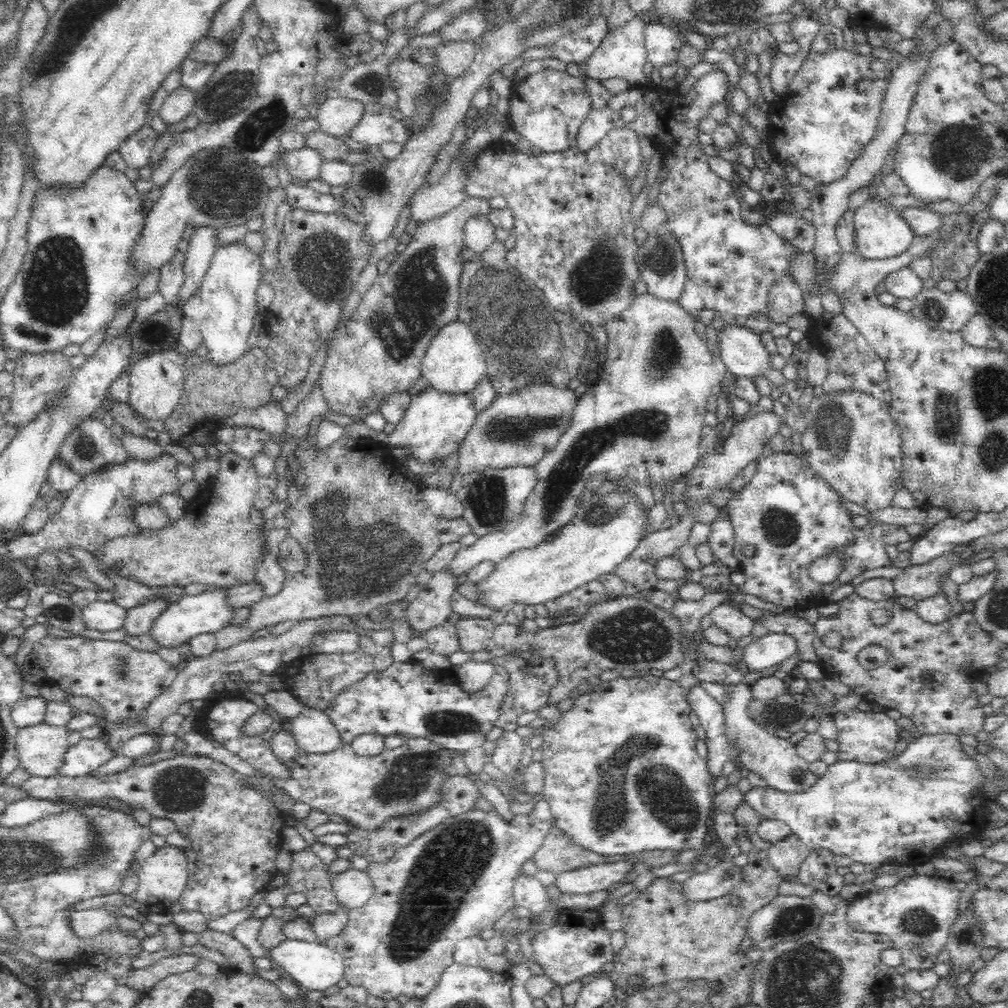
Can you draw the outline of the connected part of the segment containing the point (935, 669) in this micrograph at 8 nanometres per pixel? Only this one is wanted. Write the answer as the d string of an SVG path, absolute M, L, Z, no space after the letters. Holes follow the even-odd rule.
M852 593L837 603L839 605L837 614L828 617L820 616L812 625L811 652L826 678L846 684L850 690L866 698L866 702L878 704L886 711L910 718L920 735L976 735L983 730L983 722L987 714L978 703L979 696L972 689L972 684L979 680L984 673L984 668L1000 662L1000 652L1007 645L984 632L975 622L972 611L964 611L962 614L951 615L946 620L930 623L930 621L924 622L916 610L899 605L894 598L884 602L872 602ZM871 610L885 610L889 614L888 622L874 623L870 618ZM831 630L838 632L842 638L842 644L838 648L830 648L822 643L824 635ZM870 645L882 646L887 652L887 661L882 667L868 670L860 667L856 654Z

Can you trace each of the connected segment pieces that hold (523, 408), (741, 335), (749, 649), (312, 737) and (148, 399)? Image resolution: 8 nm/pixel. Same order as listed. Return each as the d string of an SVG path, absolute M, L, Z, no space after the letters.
M529 385L516 395L497 396L487 410L477 414L473 428L453 459L458 463L456 472L481 471L487 468L533 467L546 452L551 451L558 444L562 432L570 424L573 408L576 404L578 404L578 397L574 391L567 387L556 389L550 385L541 385L540 387Z
M736 322L724 323L716 340L721 362L736 378L754 380L758 376L764 377L770 371L770 355L766 353L758 333L751 328L737 326Z
M768 633L748 644L742 652L742 663L750 672L762 672L784 662L798 652L796 642L787 635Z
M302 708L300 714L288 722L301 753L332 752L341 742L338 729L322 710Z
M174 351L148 353L127 370L130 384L128 407L146 422L165 422L173 416L178 406L185 380L185 358Z

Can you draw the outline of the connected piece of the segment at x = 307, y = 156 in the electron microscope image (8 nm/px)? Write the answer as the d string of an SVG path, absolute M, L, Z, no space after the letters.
M311 148L282 151L278 161L283 162L294 181L312 180L318 176L318 169L324 159Z

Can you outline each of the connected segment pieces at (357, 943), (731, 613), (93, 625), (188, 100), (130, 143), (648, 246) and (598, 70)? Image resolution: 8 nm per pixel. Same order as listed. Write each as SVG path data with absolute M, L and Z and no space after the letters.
M492 808L492 810L478 810L472 809L463 813L458 813L449 817L446 817L441 823L438 823L436 827L429 829L427 832L418 836L415 840L412 840L410 844L403 848L398 848L397 852L394 852L386 862L370 862L368 868L364 870L366 877L370 879L372 883L372 898L364 904L364 906L350 908L348 912L348 920L346 920L345 927L333 937L323 940L324 944L342 955L345 974L343 978L348 980L350 986L364 986L368 989L368 994L382 998L385 1000L396 999L400 994L406 994L410 998L422 999L438 984L442 972L446 971L453 962L453 952L455 949L455 942L460 939L472 938L472 936L478 936L484 929L490 924L494 924L502 916L508 913L510 908L517 907L514 895L515 881L523 873L523 866L527 863L534 852L542 846L544 836L546 832L552 828L552 822L550 820L542 820L536 815L531 814L515 814L510 816L510 820L506 820L504 816L500 816L498 812Z
M720 604L716 608L711 608L709 614L713 624L725 630L730 639L737 642L743 637L751 635L756 624L754 619L742 613L733 604Z
M96 600L81 608L85 628L108 633L119 630L125 622L127 610L118 606L114 601L102 602Z
M182 85L173 90L162 103L158 115L171 129L184 120L195 107L195 91Z
M148 122L136 134L132 134L120 144L120 155L128 168L138 170L151 162L152 148L154 148L154 142L158 137L159 134L152 129Z
M671 232L656 239L647 238L642 246L636 249L634 260L638 269L639 280L646 284L646 293L658 300L677 301L685 285L686 269L684 257Z
M634 17L624 26L616 26L612 28L602 44L592 52L592 56L584 62L581 68L583 78L591 78L598 82L604 82L608 78L623 78L629 86L639 86L649 82L650 80L644 75L643 67L647 62L646 49L643 45L642 28L644 21L639 17Z

